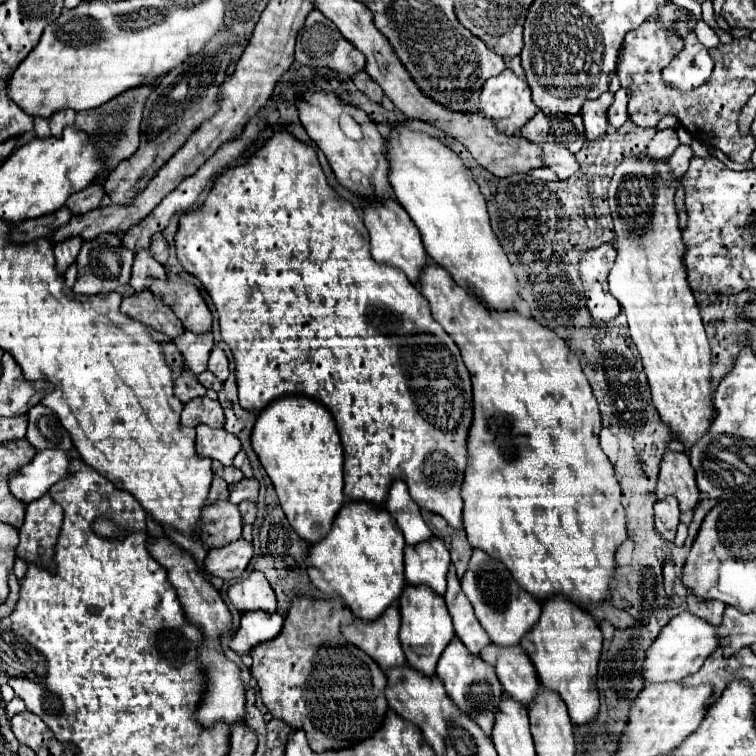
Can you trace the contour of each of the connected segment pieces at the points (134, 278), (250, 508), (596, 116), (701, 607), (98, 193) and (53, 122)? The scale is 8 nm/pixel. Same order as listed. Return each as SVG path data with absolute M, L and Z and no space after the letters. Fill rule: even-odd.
M139 249L135 253L135 263L133 263L133 273L131 273L131 287L137 289L145 289L151 285L153 279L163 279L165 277L165 269L163 265L159 265L151 253L147 249Z
M245 501L239 505L239 511L241 511L241 517L245 523L255 523L255 517L257 517L257 503L251 503L251 501Z
M605 91L601 97L583 103L581 117L585 121L585 135L587 135L587 139L597 139L599 135L603 135L607 131L607 127L609 127L607 109L609 109L611 101L613 101L613 93Z
M689 593L687 597L687 607L691 613L695 613L697 617L703 617L705 621L711 621L711 625L721 625L723 619L723 611L725 611L725 603L721 601L703 601L697 595Z
M91 183L91 185L85 187L83 191L73 193L73 195L67 199L67 207L69 207L69 209L75 209L75 213L85 213L87 209L97 207L103 197L105 197L103 183Z
M55 111L51 117L49 117L49 127L51 127L51 135L59 137L59 133L63 131L63 127L67 125L67 117L65 117L65 111Z

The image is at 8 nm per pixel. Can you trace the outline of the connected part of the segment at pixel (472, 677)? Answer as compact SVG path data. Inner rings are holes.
M455 637L451 645L443 651L443 657L437 665L437 677L443 681L447 697L467 715L471 717L487 737L491 737L493 723L495 723L495 711L499 707L499 701L503 697L503 689L499 689L499 681L495 681L495 671L489 667L481 657L471 657L465 649L465 645Z

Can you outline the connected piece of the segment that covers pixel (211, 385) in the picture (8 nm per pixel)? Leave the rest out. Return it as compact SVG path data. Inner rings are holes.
M203 371L203 373L199 373L197 379L199 379L201 385L205 385L207 389L215 389L215 391L221 391L221 389L223 389L223 383L221 383L211 371Z

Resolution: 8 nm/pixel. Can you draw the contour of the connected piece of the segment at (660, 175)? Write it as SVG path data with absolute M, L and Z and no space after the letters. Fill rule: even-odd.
M647 155L631 157L615 169L609 185L609 205L615 221L617 257L609 271L609 291L627 315L631 339L639 349L643 369L649 379L653 405L659 411L661 421L671 427L671 431L685 445L685 451L689 451L699 441L699 437L707 433L711 421L717 415L717 409L711 401L711 345L707 341L693 291L687 285L685 269L681 265L685 245L681 241L681 229L673 203L677 187L679 179L671 177L667 163L651 161L651 157Z

